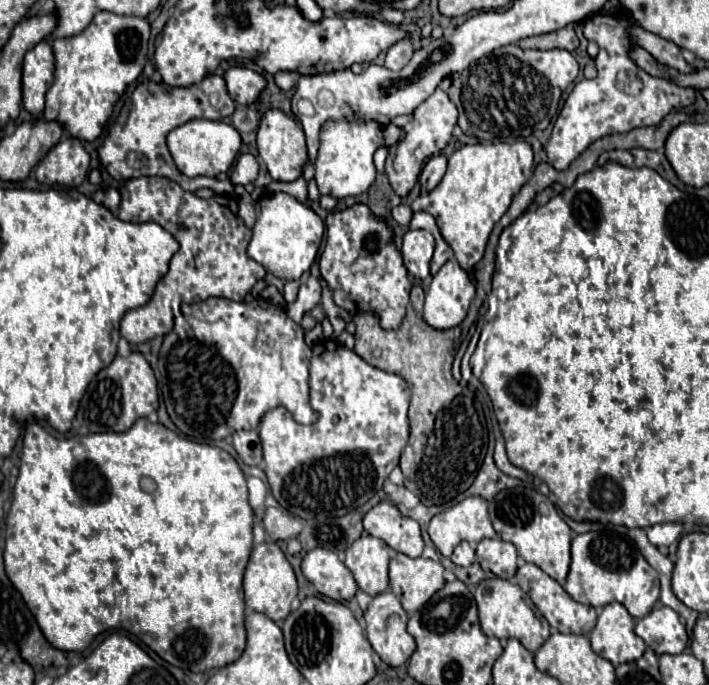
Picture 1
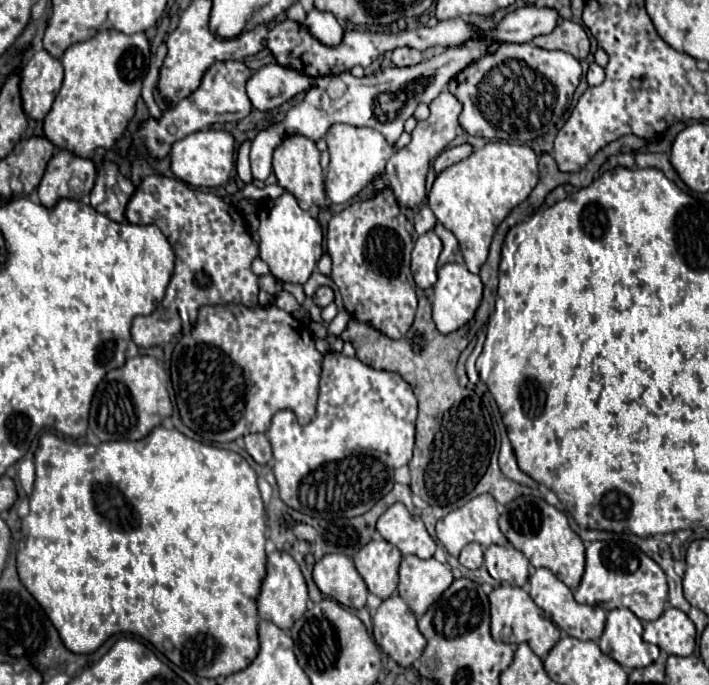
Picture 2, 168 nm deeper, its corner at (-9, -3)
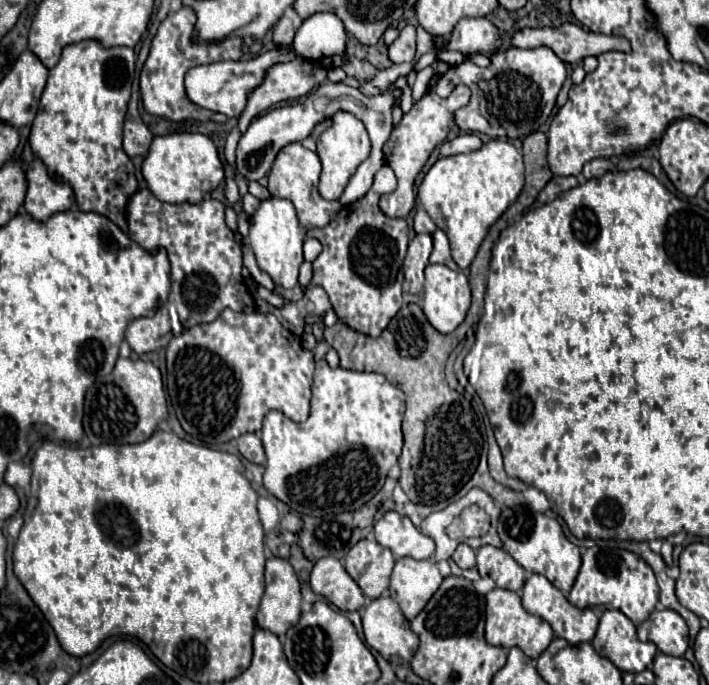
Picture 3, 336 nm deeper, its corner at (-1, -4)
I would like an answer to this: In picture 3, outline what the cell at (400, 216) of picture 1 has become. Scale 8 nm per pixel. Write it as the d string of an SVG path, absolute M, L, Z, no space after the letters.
M418 208L418 210L416 210L414 230L416 230L416 232L426 232L426 234L434 234L434 230L436 230L436 224L430 220L430 216L426 214L424 208Z

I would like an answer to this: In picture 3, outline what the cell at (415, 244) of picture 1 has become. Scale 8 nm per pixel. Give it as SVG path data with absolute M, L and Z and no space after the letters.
M416 234L414 240L408 244L408 254L403 262L403 271L406 280L403 282L403 291L410 294L420 294L424 286L424 268L429 264L432 252L432 236L430 234Z

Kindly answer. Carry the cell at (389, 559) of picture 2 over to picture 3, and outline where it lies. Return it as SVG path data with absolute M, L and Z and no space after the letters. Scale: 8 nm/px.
M364 538L350 548L344 558L344 568L362 588L362 592L374 600L388 588L394 556L376 540Z

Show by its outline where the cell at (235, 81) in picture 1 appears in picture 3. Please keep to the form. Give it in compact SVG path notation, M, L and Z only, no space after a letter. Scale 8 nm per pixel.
M296 58L294 62L286 62L286 64L276 64L268 70L266 80L250 94L248 98L248 106L240 116L240 130L244 132L246 126L252 122L252 118L256 118L258 114L267 112L270 106L275 106L282 100L294 100L294 98L302 98L306 94L310 94L314 88L318 88L322 82L326 80L326 68L320 66L320 62L316 60L304 60L304 58Z

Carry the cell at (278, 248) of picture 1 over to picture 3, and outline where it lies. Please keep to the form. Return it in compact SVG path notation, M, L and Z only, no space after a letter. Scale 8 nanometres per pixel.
M282 198L264 200L250 220L248 244L256 254L260 270L266 272L274 280L274 284L282 288L294 288L298 284L300 264L304 262L302 242L304 242L304 228L296 218L294 204Z

